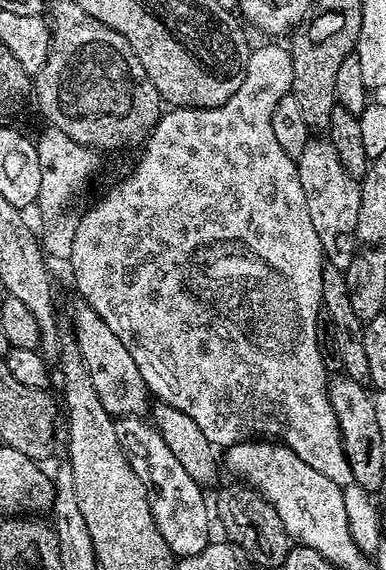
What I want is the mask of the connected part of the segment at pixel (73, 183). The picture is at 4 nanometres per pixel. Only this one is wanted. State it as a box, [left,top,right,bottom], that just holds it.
[36,126,100,259]

